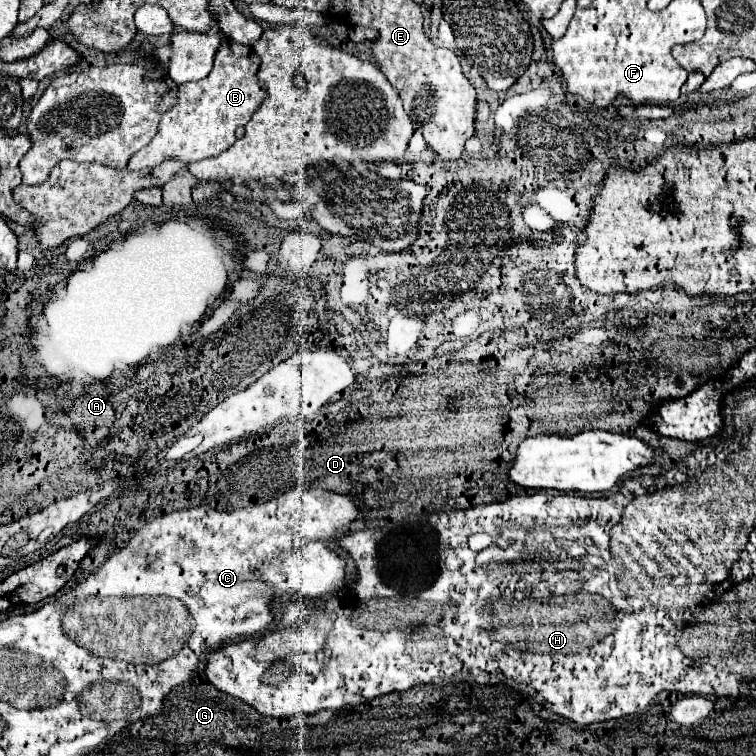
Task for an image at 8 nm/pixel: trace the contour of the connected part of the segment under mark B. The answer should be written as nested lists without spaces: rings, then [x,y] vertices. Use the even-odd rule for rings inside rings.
[[[224,40],[214,56],[212,72],[198,82],[186,82],[180,88],[178,106],[168,110],[158,126],[158,134],[148,146],[138,150],[124,170],[142,170],[160,164],[166,158],[178,158],[184,162],[198,162],[218,156],[234,144],[234,130],[244,126],[266,96],[266,90],[256,80],[260,58],[250,46],[234,40]]]

